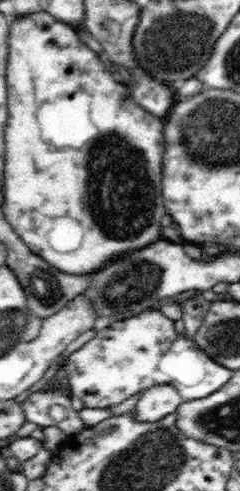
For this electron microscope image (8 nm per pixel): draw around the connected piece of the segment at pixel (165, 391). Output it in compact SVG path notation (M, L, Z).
M157 384L143 392L134 408L139 423L155 423L175 412L184 400L170 384Z

